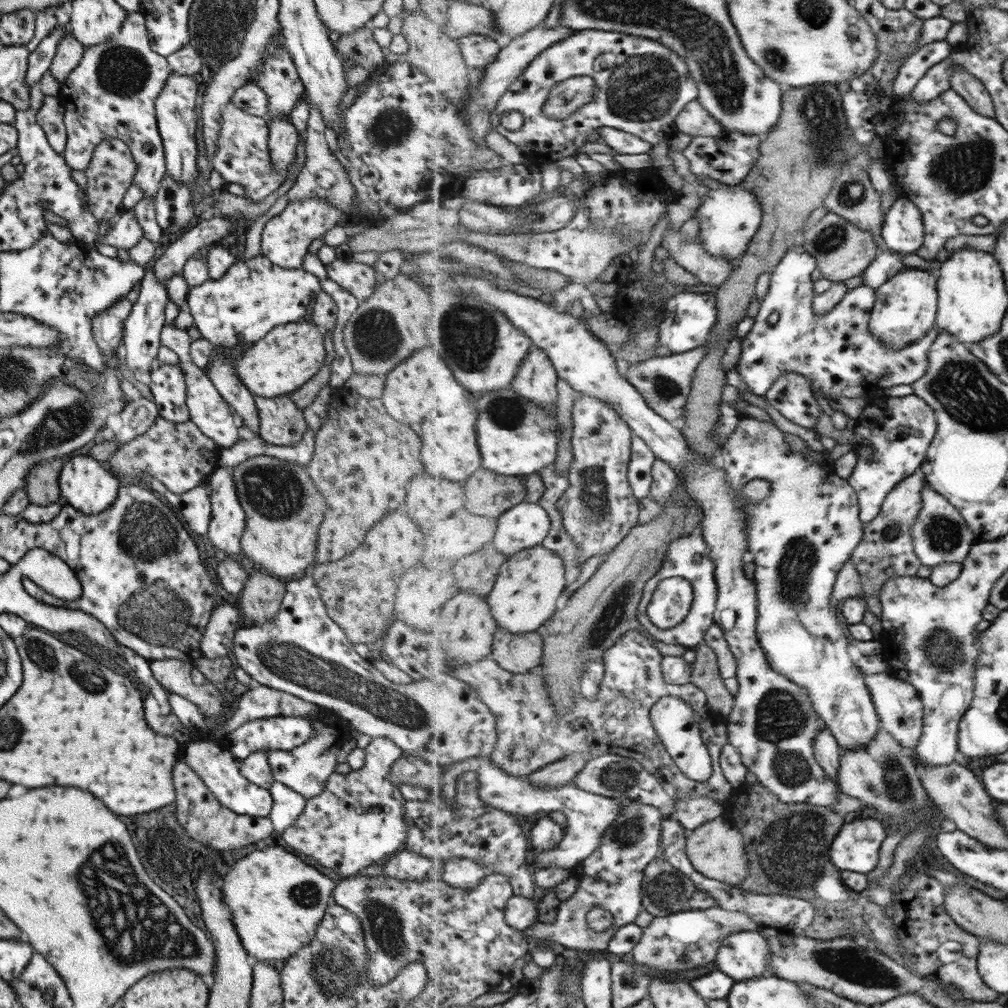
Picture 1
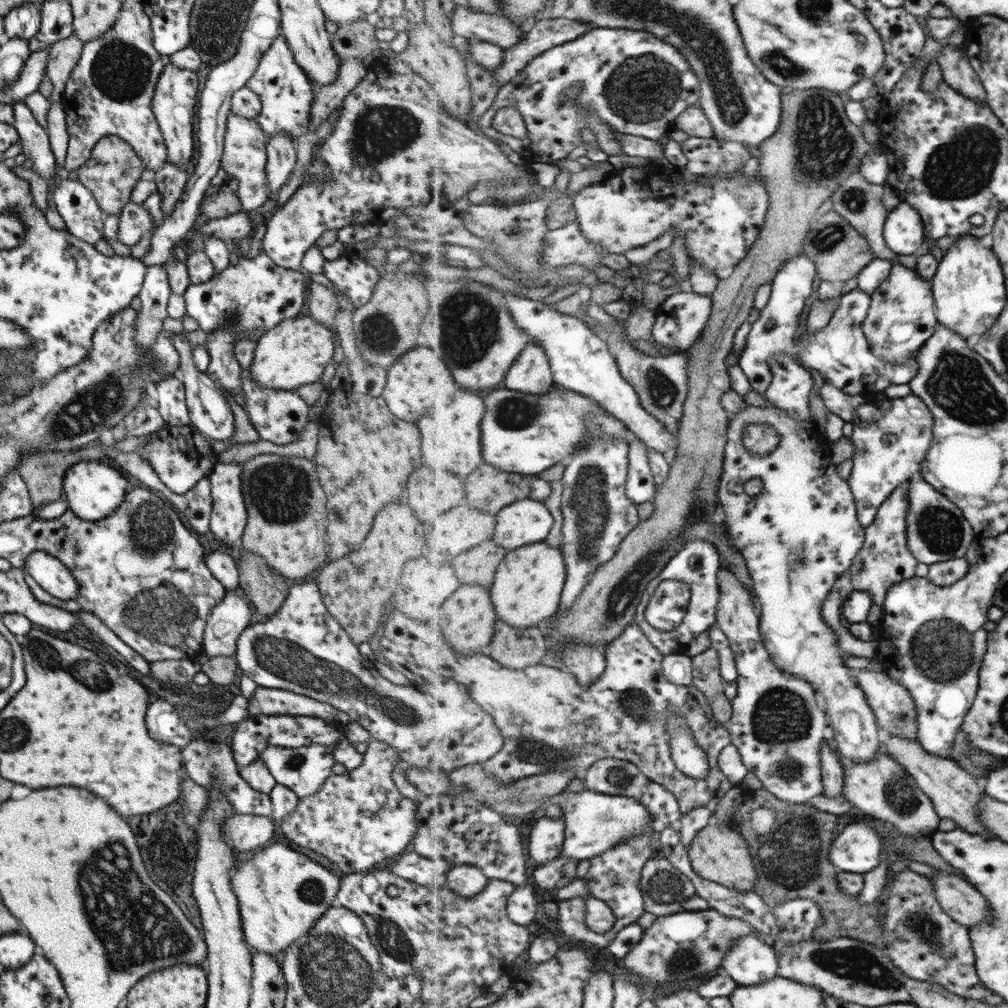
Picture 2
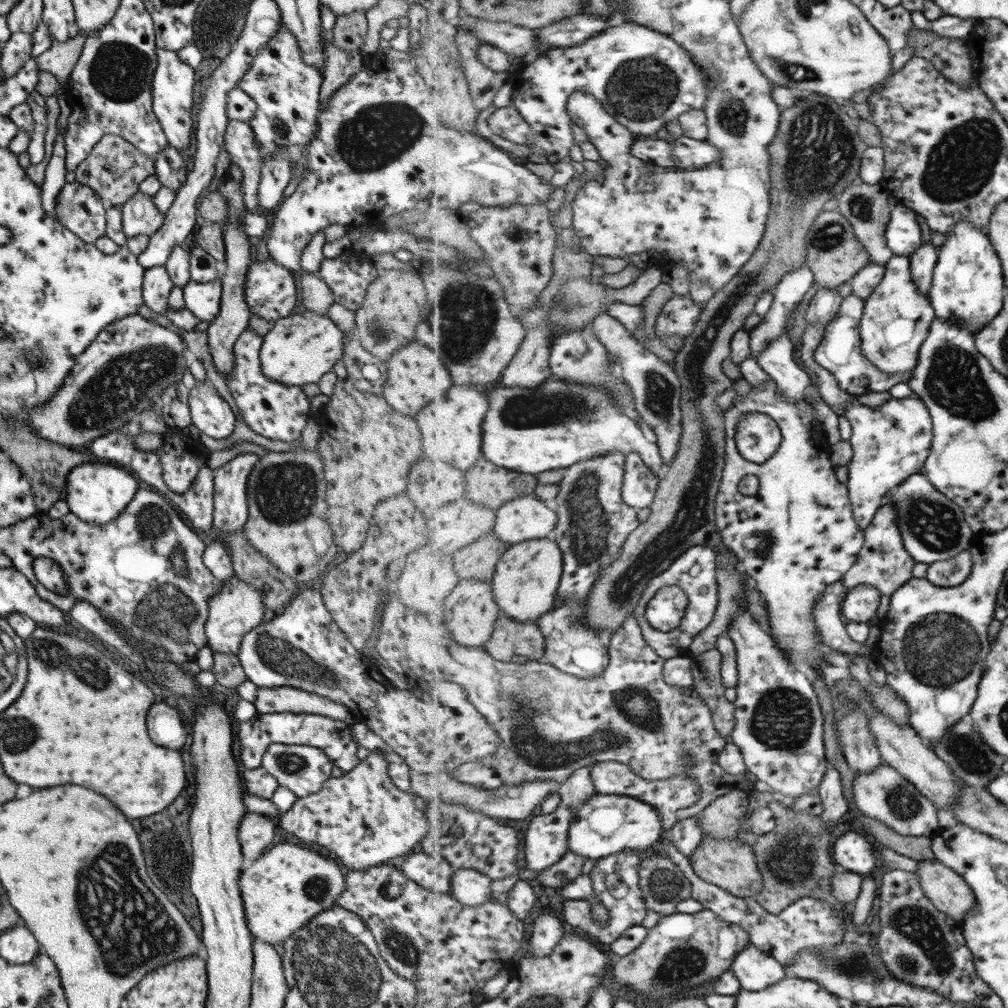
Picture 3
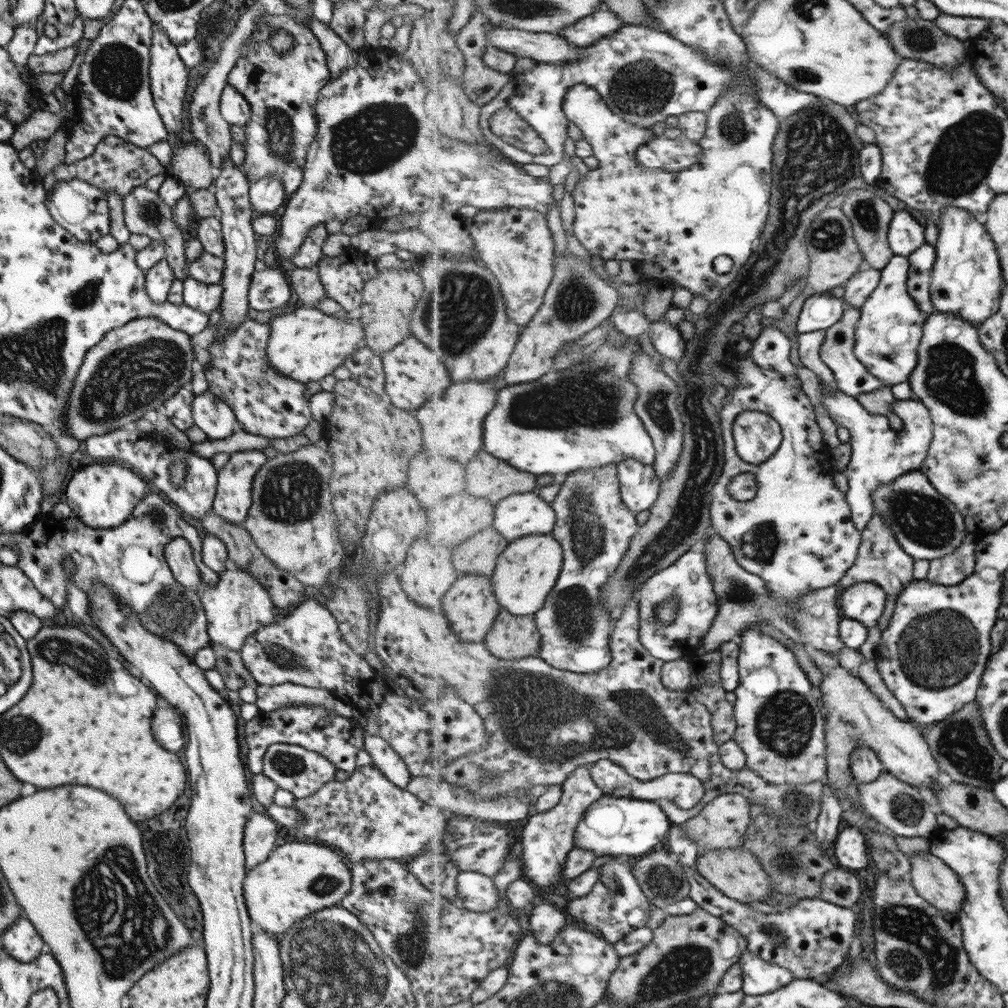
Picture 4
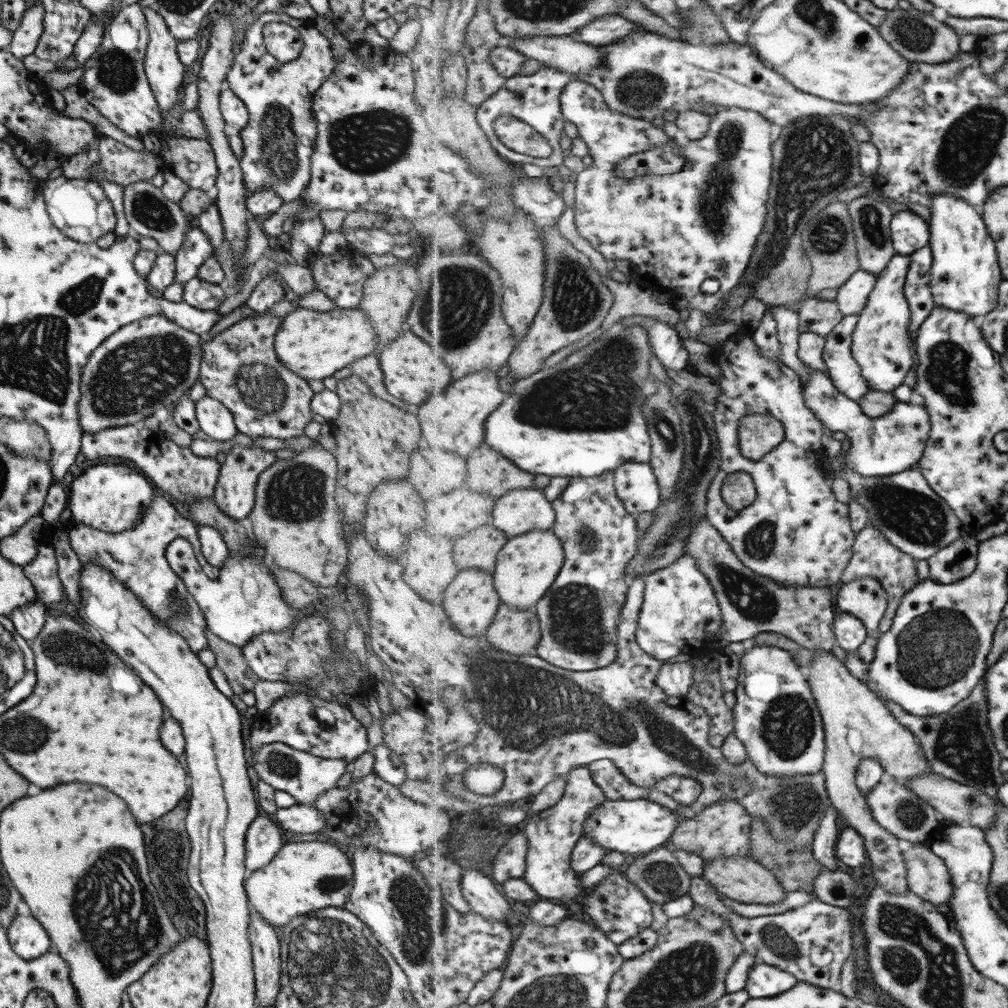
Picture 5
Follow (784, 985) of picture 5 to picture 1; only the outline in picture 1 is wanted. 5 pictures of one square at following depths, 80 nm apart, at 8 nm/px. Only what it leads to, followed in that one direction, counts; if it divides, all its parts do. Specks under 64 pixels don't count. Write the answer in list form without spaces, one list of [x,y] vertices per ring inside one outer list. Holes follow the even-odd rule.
[[[759,930],[736,932],[722,943],[716,965],[736,981],[768,976],[771,965],[769,941]]]

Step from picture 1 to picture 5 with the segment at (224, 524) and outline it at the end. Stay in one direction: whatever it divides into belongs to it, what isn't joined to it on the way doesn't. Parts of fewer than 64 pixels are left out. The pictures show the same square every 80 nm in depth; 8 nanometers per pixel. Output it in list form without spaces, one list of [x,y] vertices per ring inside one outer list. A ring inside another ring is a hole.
[[[233,445],[225,455],[223,463],[220,464],[219,477],[211,498],[217,508],[230,516],[232,519],[243,520],[253,508],[255,500],[255,482],[261,472],[276,461],[272,451],[259,448],[258,446]]]

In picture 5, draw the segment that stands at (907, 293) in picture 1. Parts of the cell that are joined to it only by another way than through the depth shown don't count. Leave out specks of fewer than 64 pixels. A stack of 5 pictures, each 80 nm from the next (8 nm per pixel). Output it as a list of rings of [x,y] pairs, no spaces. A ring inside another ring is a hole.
[[[897,254],[889,261],[887,268],[878,275],[877,284],[869,295],[855,329],[852,353],[862,366],[863,377],[870,382],[873,391],[894,392],[906,383],[911,368],[915,366],[918,335],[911,335],[913,309],[905,291],[910,266],[910,256]]]

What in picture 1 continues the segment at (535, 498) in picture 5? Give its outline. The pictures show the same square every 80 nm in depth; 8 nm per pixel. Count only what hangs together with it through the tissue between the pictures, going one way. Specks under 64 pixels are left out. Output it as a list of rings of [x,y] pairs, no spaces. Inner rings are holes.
[[[539,503],[516,504],[498,518],[493,543],[508,557],[518,552],[542,545],[550,534],[552,518]]]

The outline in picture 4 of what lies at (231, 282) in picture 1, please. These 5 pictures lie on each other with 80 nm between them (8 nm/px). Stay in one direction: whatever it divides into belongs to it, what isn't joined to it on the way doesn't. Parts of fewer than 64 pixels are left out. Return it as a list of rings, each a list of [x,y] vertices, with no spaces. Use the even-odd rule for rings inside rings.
[[[258,265],[250,276],[248,286],[248,307],[253,310],[273,310],[287,304],[291,289],[285,273],[279,269]],[[189,276],[182,281],[182,302],[199,312],[209,316],[221,299],[222,286],[218,283],[202,283]]]

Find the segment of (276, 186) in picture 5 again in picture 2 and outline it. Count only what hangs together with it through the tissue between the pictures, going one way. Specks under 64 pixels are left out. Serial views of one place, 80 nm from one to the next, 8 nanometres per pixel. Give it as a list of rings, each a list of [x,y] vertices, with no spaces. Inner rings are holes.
[[[283,35],[276,36],[269,48],[259,57],[256,69],[245,81],[251,92],[260,100],[260,112],[254,118],[263,131],[266,139],[285,133],[295,138],[309,131],[310,108],[314,99],[314,86],[306,72],[294,61],[292,52]]]

